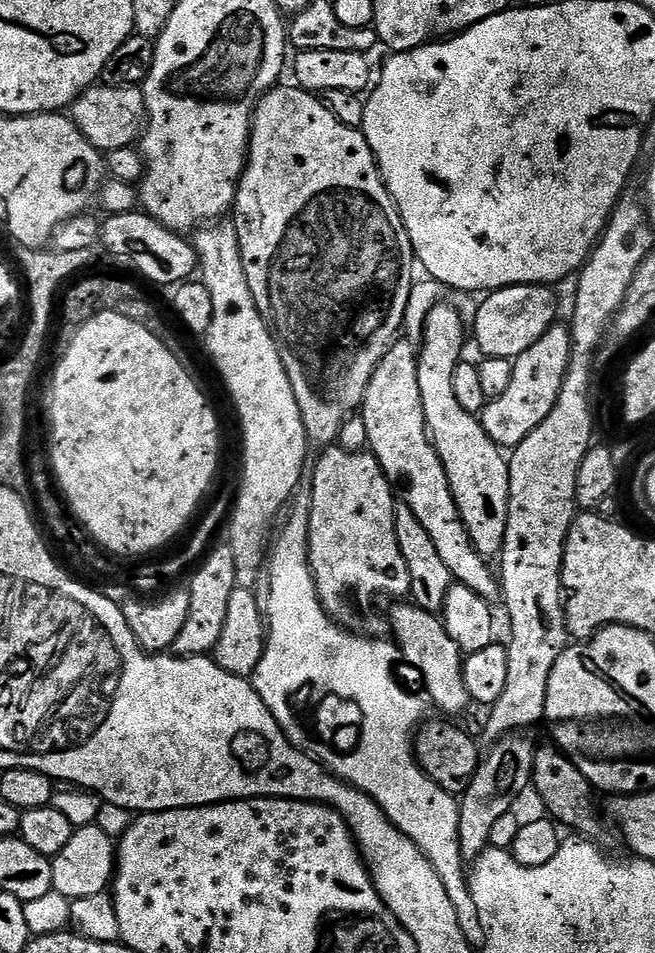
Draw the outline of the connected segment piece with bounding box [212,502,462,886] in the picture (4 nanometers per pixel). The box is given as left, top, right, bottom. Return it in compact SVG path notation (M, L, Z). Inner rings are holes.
M301 502L301 504L298 505L297 508L294 509L293 512L289 514L288 521L285 522L284 529L281 530L280 537L278 537L276 540L276 545L274 545L273 548L270 548L270 551L267 553L267 556L266 556L266 578L267 578L267 574L268 574L268 641L266 641L264 644L264 640L263 640L264 630L262 628L262 618L260 616L258 602L255 598L256 594L251 590L242 589L240 587L237 587L234 589L234 591L231 592L230 599L227 603L226 618L223 622L222 632L219 636L218 642L216 643L216 645L212 651L213 661L217 664L217 666L220 669L226 670L227 673L232 673L235 676L242 676L245 678L250 677L250 683L251 683L252 687L256 689L256 693L258 693L262 702L268 708L272 717L274 717L274 719L276 719L276 724L280 728L280 731L284 733L284 737L287 738L288 741L290 741L290 743L294 747L296 747L296 749L299 752L305 752L305 754L307 754L307 756L309 756L309 758L311 758L311 760L316 760L318 763L321 764L322 767L334 770L335 775L337 777L339 777L339 779L347 781L349 784L352 785L353 788L357 788L359 790L359 792L365 792L366 795L368 797L370 797L370 799L372 799L372 801L375 802L380 807L381 811L383 811L386 814L386 818L390 821L390 823L393 824L393 826L395 826L395 828L397 830L399 830L399 832L404 834L406 836L406 838L412 840L413 843L415 843L417 845L417 847L420 848L420 853L425 857L425 859L427 859L429 861L429 863L432 864L433 868L435 868L435 870L436 870L437 875L440 876L441 880L444 881L445 885L452 886L452 883L454 883L455 880L458 879L460 876L460 864L462 865L462 857L460 854L460 839L458 838L458 818L460 817L460 805L458 803L457 797L455 795L453 795L453 793L443 792L443 790L441 790L441 788L439 788L439 786L437 786L437 784L435 782L433 782L429 776L425 775L425 773L423 771L421 771L419 765L416 764L416 762L414 761L414 733L417 731L417 729L419 729L421 727L422 721L425 719L425 717L423 718L425 701L423 699L421 699L422 701L420 701L418 697L411 696L411 694L408 692L403 692L403 690L400 689L399 686L396 685L394 681L384 680L388 676L388 671L390 671L392 668L392 656L393 656L393 660L394 660L394 652L391 647L389 647L390 649L388 649L387 646L384 644L375 644L375 642L372 640L363 640L362 637L356 636L356 635L360 635L360 634L353 634L351 631L348 631L348 630L341 628L340 625L337 624L335 620L332 620L331 618L329 618L325 614L324 608L321 607L320 600L317 598L317 594L315 591L315 584L312 581L311 569L308 567L308 506L307 506L307 503Z

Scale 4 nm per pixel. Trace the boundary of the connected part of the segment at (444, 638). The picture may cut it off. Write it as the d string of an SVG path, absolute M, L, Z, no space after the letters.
M406 604L396 607L390 614L392 632L396 638L396 650L404 663L416 670L422 678L427 699L436 704L444 712L460 712L469 707L470 701L466 694L466 686L462 682L462 654L450 642L439 617L433 613Z

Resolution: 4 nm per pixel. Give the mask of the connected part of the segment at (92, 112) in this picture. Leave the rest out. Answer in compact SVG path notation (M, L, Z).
M97 82L85 88L70 105L71 120L101 154L133 147L141 133L145 116L143 91L130 84Z

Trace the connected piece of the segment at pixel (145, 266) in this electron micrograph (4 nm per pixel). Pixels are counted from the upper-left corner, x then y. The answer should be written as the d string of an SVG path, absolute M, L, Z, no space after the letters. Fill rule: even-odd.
M143 210L108 216L102 224L102 248L112 256L125 260L136 272L141 272L152 284L171 286L181 283L197 271L196 250L178 232L171 232Z

